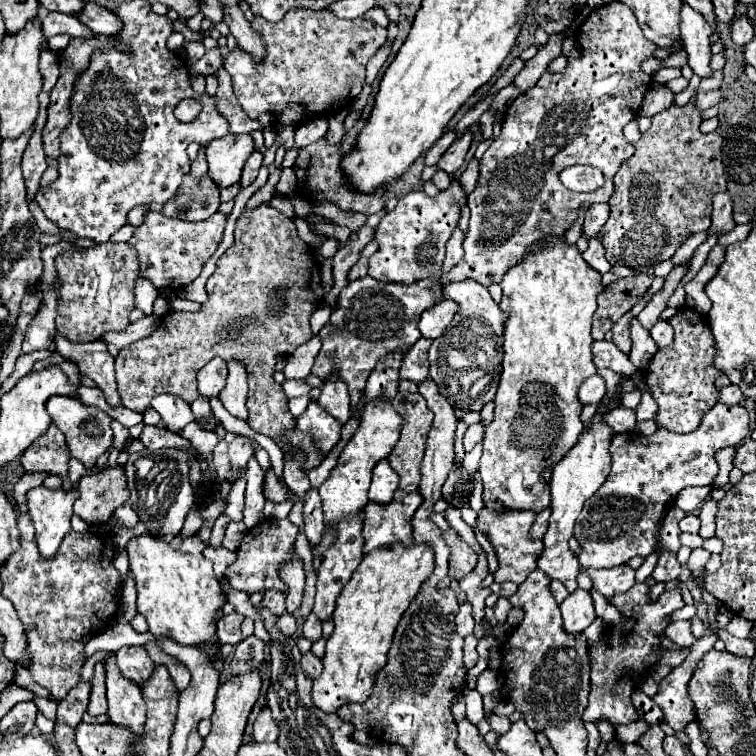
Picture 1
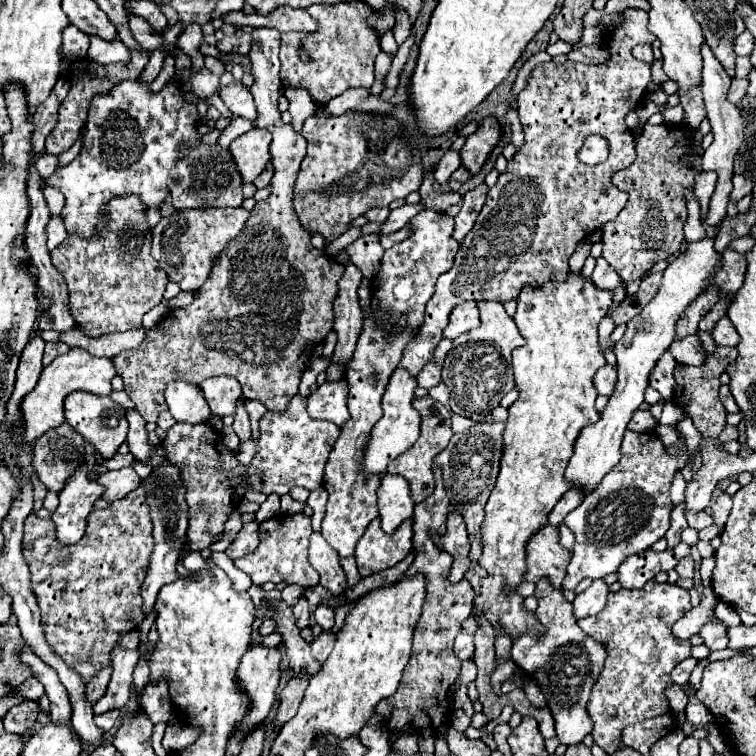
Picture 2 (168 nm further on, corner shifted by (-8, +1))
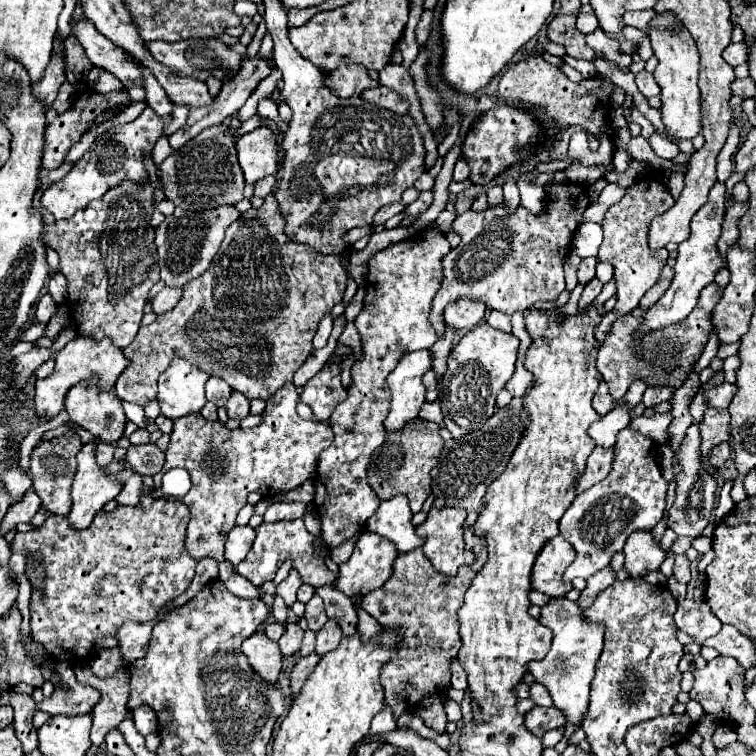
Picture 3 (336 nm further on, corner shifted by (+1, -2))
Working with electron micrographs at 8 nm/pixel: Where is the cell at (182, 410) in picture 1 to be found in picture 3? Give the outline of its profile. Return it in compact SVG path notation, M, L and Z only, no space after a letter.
M175 358L171 366L159 376L159 406L165 418L177 420L189 416L205 406L205 372L199 372L193 364Z

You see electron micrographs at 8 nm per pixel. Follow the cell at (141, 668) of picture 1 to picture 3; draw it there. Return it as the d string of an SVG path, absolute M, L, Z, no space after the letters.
M139 706L133 710L133 720L141 736L157 732L157 716L149 706Z

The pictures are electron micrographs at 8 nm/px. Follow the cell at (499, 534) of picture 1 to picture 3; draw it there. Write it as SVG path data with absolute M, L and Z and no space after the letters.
M561 536L547 540L535 558L531 570L531 586L547 596L565 596L571 590L571 584L563 584L561 576L573 560L575 550L567 540Z

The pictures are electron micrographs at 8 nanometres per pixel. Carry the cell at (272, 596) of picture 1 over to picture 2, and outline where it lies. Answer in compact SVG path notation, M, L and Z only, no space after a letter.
M286 585L286 587L282 589L282 599L284 599L290 607L294 607L296 601L302 597L302 593L304 593L304 587L300 587L300 585Z

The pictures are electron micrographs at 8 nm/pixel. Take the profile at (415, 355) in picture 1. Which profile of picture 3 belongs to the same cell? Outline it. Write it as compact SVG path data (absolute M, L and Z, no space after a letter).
M433 370L425 372L423 384L425 384L425 388L427 388L427 402L437 400L437 378L435 378L435 372L433 372Z

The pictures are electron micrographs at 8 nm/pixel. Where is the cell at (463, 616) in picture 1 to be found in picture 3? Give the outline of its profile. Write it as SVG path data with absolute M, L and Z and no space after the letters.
M453 658L451 664L449 664L449 668L451 668L451 686L457 688L457 690L465 690L465 688L467 688L467 674L465 674L465 670L461 668L459 660Z

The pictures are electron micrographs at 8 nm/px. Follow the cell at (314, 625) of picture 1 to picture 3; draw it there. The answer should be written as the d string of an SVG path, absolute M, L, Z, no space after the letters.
M313 596L305 606L307 606L305 620L309 624L309 630L319 632L323 628L323 624L327 622L327 614L323 610L323 600L319 600L319 596Z

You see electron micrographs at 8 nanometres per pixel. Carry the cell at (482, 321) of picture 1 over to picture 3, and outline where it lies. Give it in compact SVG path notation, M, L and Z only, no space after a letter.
M487 322L467 332L457 342L457 346L453 346L447 360L447 374L441 380L441 412L445 416L445 426L453 438L481 428L493 414L499 390L513 376L517 348L519 340L513 334L495 330Z

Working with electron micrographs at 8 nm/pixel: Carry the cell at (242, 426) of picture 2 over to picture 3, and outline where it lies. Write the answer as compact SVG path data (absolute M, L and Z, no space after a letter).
M233 392L227 402L227 414L233 420L243 420L249 414L249 400L241 392Z

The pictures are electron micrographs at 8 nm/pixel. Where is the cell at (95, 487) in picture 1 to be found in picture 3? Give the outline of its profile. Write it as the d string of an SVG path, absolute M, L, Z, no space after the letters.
M123 470L119 474L113 474L111 480L121 484L121 492L117 494L117 504L139 504L139 496L141 496L141 488L143 488L143 480L139 474L131 472L131 470Z

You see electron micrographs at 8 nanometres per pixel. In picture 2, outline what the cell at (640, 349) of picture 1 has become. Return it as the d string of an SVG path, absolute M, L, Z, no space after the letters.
M666 351L660 359L660 363L656 365L656 369L650 375L650 387L656 389L666 401L672 399L672 389L676 389L676 381L674 381L674 369L676 369L676 361L670 355L670 351Z

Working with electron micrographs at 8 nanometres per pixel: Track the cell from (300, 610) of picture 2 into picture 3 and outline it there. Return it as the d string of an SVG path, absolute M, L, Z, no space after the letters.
M287 622L285 624L285 632L279 640L279 648L285 656L295 654L301 648L301 638L303 638L303 630L301 626L297 626L297 622Z

